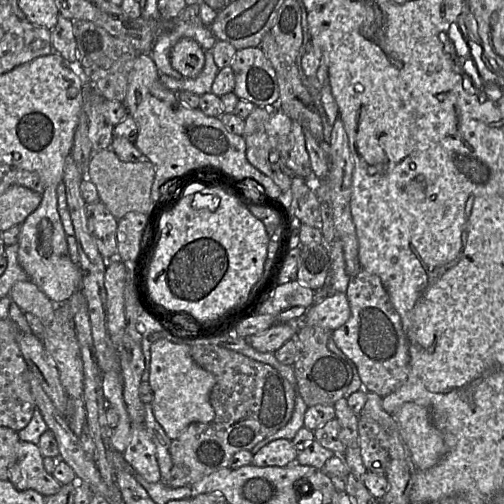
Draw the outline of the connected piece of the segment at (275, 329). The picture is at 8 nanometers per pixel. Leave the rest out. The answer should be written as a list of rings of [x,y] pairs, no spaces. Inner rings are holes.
[[[299,321],[277,323],[263,332],[245,339],[254,349],[260,352],[274,353],[288,340],[296,337],[300,325]]]

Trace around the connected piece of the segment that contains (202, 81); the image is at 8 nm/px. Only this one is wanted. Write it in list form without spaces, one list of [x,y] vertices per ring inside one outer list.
[[[205,50],[205,65],[202,72],[195,78],[173,77],[160,73],[160,79],[164,85],[175,93],[187,91],[196,95],[203,95],[211,92],[213,81],[215,80],[219,68],[217,67],[211,50]]]

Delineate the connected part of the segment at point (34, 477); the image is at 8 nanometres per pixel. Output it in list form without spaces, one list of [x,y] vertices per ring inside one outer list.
[[[20,441],[16,459],[10,468],[9,480],[18,490],[34,490],[45,498],[57,494],[62,485],[49,474],[37,445]]]

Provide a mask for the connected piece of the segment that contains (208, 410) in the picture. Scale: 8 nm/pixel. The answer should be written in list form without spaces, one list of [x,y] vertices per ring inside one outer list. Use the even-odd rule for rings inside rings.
[[[161,338],[151,345],[150,351],[148,383],[153,391],[151,405],[155,419],[163,427],[166,435],[175,440],[190,424],[211,422],[215,417],[215,411],[210,403],[210,392],[215,378],[192,359],[190,346]]]

